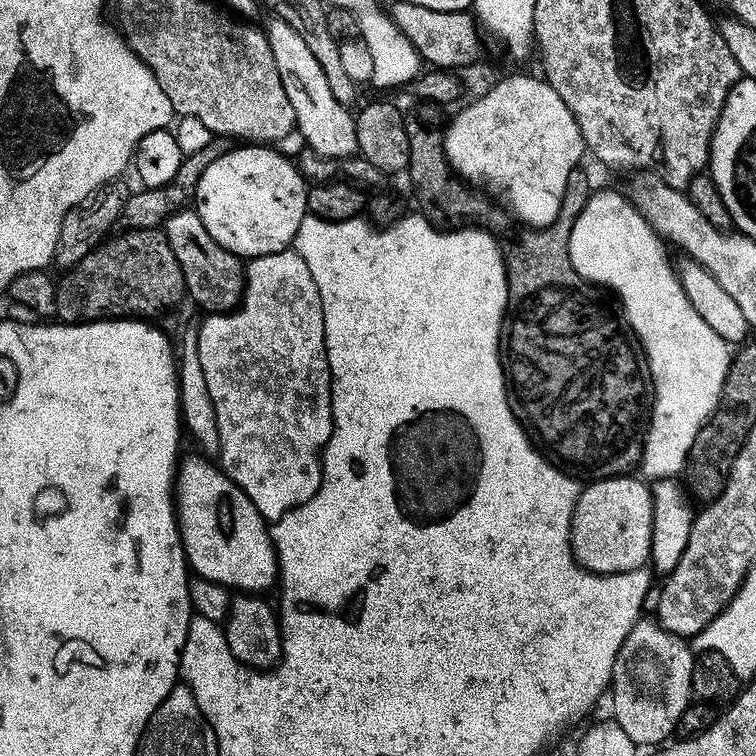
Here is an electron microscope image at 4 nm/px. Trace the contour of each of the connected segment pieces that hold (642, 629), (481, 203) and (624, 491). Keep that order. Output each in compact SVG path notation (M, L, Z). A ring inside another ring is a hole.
M641 618L637 620L636 625L630 630L630 634L626 634L612 667L612 683L610 685L612 713L610 716L615 724L622 726L622 730L626 730L626 734L636 745L660 746L671 737L668 735L676 732L678 718L688 709L689 703L693 699L691 690L693 663L694 653L689 641L672 632L667 632L655 619Z
M421 103L421 124L412 124L408 130L412 157L408 160L407 175L416 176L412 188L420 199L422 215L429 224L441 230L455 230L461 226L478 228L488 226L496 208L483 191L463 181L453 172L444 153L445 117L440 117L441 109L435 104Z
M632 474L623 476L609 476L607 480L594 480L581 491L580 496L576 500L574 506L574 514L572 515L572 557L581 568L585 568L588 572L595 572L601 576L614 576L617 574L632 574L637 570L643 569L649 563L652 554L652 490L651 487L643 479L635 480Z

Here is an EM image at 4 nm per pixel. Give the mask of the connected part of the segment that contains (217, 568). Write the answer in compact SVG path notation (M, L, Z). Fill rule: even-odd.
M200 454L195 455L185 455L179 461L174 485L176 522L180 526L180 540L184 543L184 558L188 561L189 569L201 580L209 580L240 594L266 593L264 591L271 584L273 587L278 580L276 547L272 545L269 525L254 506L254 502L246 498L244 491L223 470L211 459Z

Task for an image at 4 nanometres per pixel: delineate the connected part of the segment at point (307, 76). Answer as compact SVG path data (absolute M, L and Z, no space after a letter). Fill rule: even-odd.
M275 18L269 21L266 35L274 56L274 66L278 66L278 78L282 78L282 90L286 90L290 106L294 106L295 131L298 136L300 132L304 144L319 157L342 161L344 157L357 155L355 115L347 105L334 98L326 83L326 74L322 74L322 66L318 66L306 42L302 42L302 37L295 30L290 30L286 22Z

